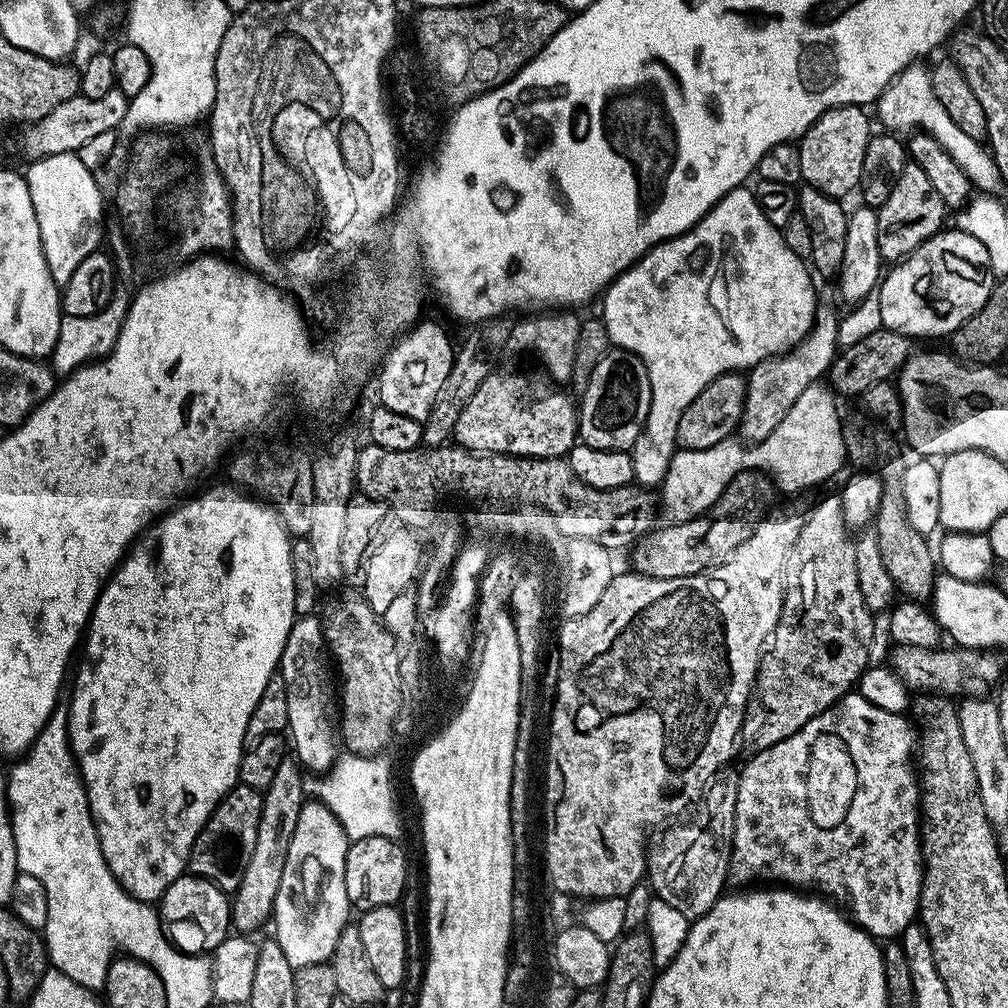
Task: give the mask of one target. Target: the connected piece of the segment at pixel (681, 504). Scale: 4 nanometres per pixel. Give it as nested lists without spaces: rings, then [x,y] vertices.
[[[820,382],[809,385],[777,429],[755,448],[740,448],[735,439],[729,438],[706,450],[677,449],[667,461],[667,473],[660,488],[665,521],[682,524],[700,516],[721,497],[733,478],[747,468],[765,468],[777,482],[777,489],[790,494],[816,486],[838,473],[847,459],[844,428],[840,426],[835,393],[822,385]]]

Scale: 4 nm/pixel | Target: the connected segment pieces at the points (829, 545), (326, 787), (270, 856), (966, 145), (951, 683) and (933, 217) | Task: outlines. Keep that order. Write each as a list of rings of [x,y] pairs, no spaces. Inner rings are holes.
[[[834,494],[818,501],[812,513],[803,517],[798,542],[794,542],[794,550],[790,550],[790,558],[786,558],[782,614],[766,651],[760,657],[754,699],[749,703],[744,722],[740,725],[738,740],[748,754],[765,752],[770,746],[802,730],[806,722],[853,691],[854,685],[869,667],[874,616],[869,612],[866,602],[862,602],[862,590],[858,590],[858,566],[854,566],[854,550],[853,537],[844,524],[840,496]]]
[[[337,755],[336,763],[317,786],[319,799],[338,818],[349,841],[385,836],[396,840],[400,832],[400,816],[396,813],[396,800],[392,797],[392,768],[387,755],[353,756]]]
[[[286,758],[274,773],[270,786],[263,789],[262,818],[258,818],[254,855],[230,900],[230,924],[237,933],[252,934],[255,928],[272,920],[278,886],[282,886],[282,870],[286,870],[286,854],[290,854],[290,842],[294,839],[294,829],[298,827],[298,814],[302,814],[302,806],[306,803],[303,775],[301,765],[295,759]]]
[[[917,62],[898,73],[876,101],[874,111],[888,127],[885,129],[893,133],[908,134],[913,130],[919,130],[933,136],[938,146],[942,146],[942,150],[946,150],[946,154],[950,154],[950,158],[958,162],[960,169],[968,175],[968,179],[981,193],[995,193],[997,191],[995,188],[1000,188],[1002,183],[991,152],[981,141],[970,138],[970,134],[954,126],[950,114],[946,114],[946,106],[942,106],[942,102],[938,102],[938,94],[934,94],[932,73],[927,67],[923,68],[924,66],[923,63]]]
[[[893,645],[889,651],[888,666],[914,692],[930,691],[934,694],[954,696],[962,686],[964,678],[971,676],[980,684],[995,687],[1005,675],[1006,666],[1001,653],[974,648],[954,646],[950,650],[930,649],[920,646]]]
[[[909,162],[890,193],[890,202],[883,204],[876,214],[881,261],[899,262],[914,250],[918,250],[922,242],[926,242],[945,227],[944,215],[946,215],[944,203],[942,198],[938,198],[938,190],[934,190],[930,178],[926,178],[926,170],[922,170],[922,166],[914,162]]]

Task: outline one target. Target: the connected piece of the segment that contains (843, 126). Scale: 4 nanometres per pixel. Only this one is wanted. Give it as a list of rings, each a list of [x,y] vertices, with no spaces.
[[[854,104],[831,108],[804,131],[798,143],[802,154],[802,181],[807,187],[837,198],[845,198],[859,189],[862,158],[866,158],[868,138],[874,132],[864,112],[867,111],[863,107]]]

